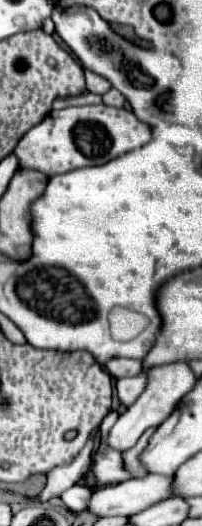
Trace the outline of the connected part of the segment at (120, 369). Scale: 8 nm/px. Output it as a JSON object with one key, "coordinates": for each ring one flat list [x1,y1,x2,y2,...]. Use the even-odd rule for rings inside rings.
{"coordinates":[[112,358,106,362,106,368,114,378,132,377,141,372,142,363,132,358]]}

